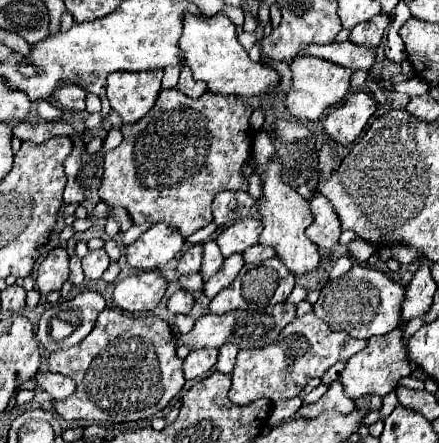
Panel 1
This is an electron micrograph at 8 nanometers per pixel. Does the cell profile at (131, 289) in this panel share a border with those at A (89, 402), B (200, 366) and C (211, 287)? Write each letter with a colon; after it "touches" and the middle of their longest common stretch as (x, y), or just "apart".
A: touches (131, 312)
B: apart
C: apart

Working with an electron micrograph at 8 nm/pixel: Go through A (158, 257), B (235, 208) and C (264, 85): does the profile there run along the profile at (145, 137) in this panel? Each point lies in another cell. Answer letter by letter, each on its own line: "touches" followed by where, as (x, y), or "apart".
A: touches (172, 226)
B: touches (219, 192)
C: touches (227, 95)

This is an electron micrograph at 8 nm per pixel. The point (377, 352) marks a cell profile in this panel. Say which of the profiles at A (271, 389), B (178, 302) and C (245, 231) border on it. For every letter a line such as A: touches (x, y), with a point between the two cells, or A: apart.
A: touches (357, 352)
B: apart
C: apart

